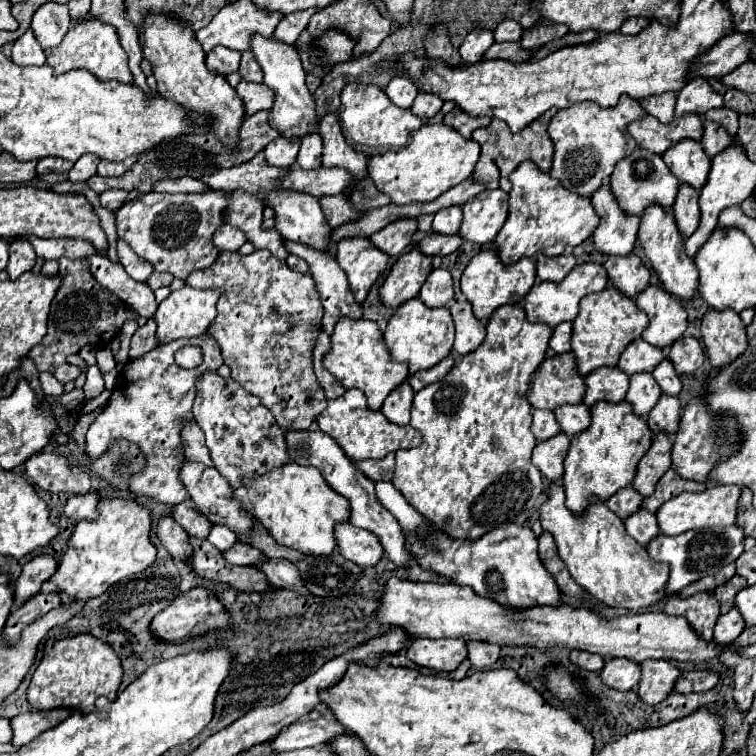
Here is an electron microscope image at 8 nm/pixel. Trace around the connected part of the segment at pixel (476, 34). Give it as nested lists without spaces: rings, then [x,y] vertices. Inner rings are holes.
[[[476,29],[470,31],[464,39],[464,43],[460,45],[460,57],[464,63],[476,63],[482,59],[482,55],[486,53],[486,49],[494,43],[494,33],[486,31],[486,29]]]

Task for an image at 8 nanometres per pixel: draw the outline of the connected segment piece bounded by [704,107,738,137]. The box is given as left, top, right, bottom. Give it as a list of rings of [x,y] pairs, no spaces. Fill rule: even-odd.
[[[718,107],[718,109],[710,109],[704,115],[710,115],[710,121],[720,123],[732,137],[738,131],[738,113],[730,107]]]

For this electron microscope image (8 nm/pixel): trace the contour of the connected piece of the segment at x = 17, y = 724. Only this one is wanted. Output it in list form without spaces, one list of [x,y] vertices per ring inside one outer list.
[[[58,707],[58,709],[50,709],[50,711],[26,711],[20,713],[12,719],[12,729],[14,729],[14,739],[12,743],[16,747],[22,747],[26,743],[30,743],[32,739],[36,739],[40,733],[56,727],[58,723],[62,723],[72,711]]]

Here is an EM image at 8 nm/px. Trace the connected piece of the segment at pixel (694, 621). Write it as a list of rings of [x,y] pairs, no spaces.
[[[698,593],[686,599],[670,595],[664,613],[686,617],[696,635],[700,635],[700,639],[712,641],[712,629],[720,615],[720,603],[714,599],[712,593]]]

